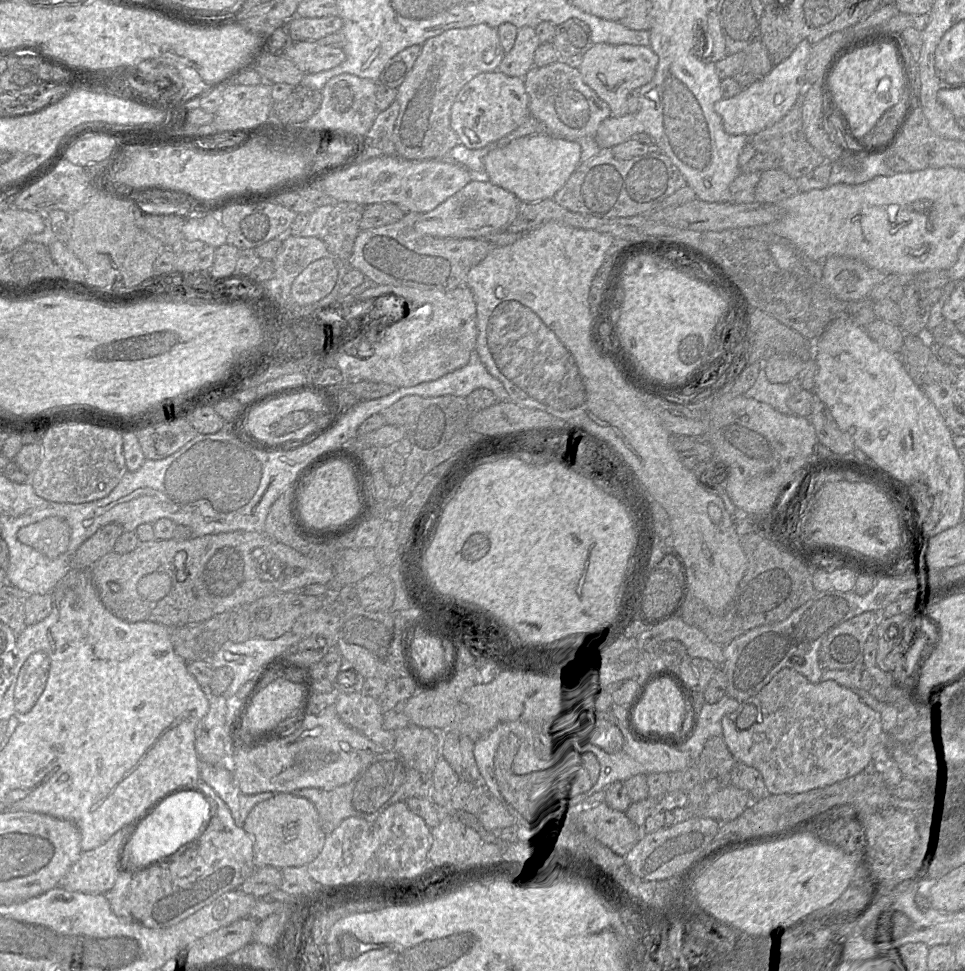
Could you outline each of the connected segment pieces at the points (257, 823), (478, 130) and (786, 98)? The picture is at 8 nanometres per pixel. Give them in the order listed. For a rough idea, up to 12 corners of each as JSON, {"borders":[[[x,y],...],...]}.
{"borders":[[[278,793],[242,828],[256,868],[308,865],[326,838],[314,805]],[[481,73],[451,107],[469,149],[492,147],[528,117],[523,77]],[[803,40],[763,79],[714,105],[724,130],[751,137],[781,120],[804,83]]]}

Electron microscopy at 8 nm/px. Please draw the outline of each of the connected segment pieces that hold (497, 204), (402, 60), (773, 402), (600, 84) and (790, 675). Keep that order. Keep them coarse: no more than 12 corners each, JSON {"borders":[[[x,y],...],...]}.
{"borders":[[[472,180],[415,223],[419,234],[480,238],[505,230],[520,201]],[[422,45],[392,57],[377,84],[398,89],[410,73]],[[764,367],[743,396],[766,403],[784,415],[788,383],[771,383]],[[597,43],[582,55],[583,81],[628,114],[629,94],[653,79],[650,46]],[[783,668],[723,716],[768,795],[853,776],[886,704]]]}

